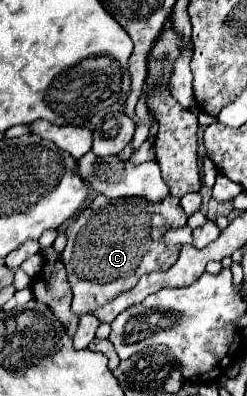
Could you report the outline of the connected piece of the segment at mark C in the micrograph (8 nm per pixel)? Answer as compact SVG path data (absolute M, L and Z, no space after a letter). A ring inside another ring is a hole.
M98 195L74 223L66 229L66 247L62 263L72 289L72 313L82 317L110 303L116 295L136 287L142 275L168 271L176 263L180 247L166 249L160 237L170 227L186 225L188 215L180 207L180 199L168 195L164 203L144 203L144 199L108 199Z

